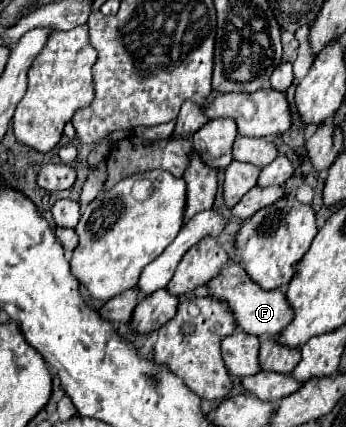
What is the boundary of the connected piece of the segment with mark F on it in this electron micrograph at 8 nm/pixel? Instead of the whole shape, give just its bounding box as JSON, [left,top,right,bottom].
[207,262,293,338]

